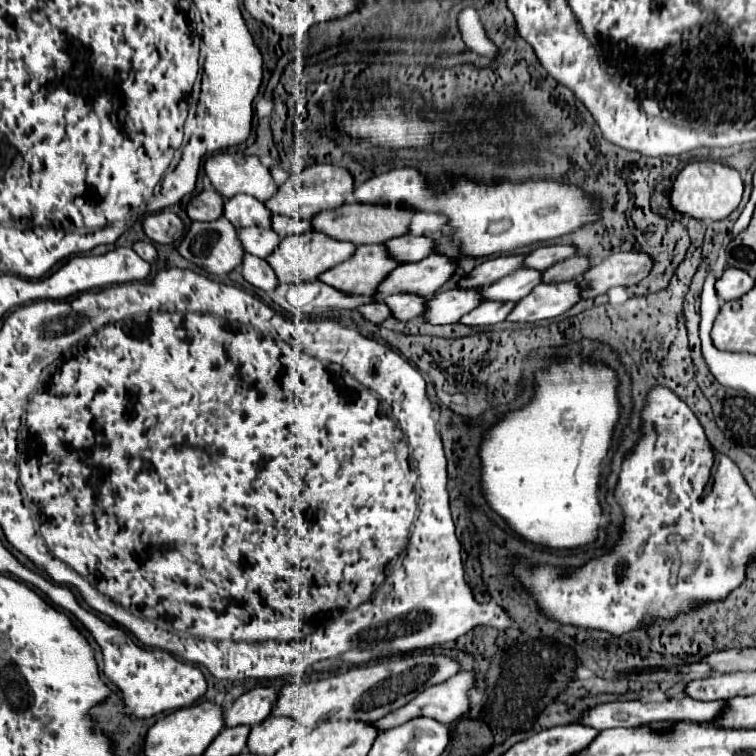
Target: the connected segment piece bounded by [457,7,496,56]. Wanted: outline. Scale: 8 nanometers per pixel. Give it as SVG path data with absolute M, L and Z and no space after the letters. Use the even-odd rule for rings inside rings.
M464 8L457 17L457 23L464 43L469 49L482 56L496 56L496 46L486 38L486 32L475 9Z

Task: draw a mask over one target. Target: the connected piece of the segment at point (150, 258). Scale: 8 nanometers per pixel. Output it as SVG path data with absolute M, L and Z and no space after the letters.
M134 242L134 252L142 258L142 260L146 260L146 262L154 262L156 260L156 248L154 248L154 244L150 244L150 242Z

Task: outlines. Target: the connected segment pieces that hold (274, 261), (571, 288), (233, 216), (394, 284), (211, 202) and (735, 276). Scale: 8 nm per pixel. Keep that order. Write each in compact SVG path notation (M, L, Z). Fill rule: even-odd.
M302 232L296 236L286 236L280 240L278 248L266 258L266 262L272 266L272 270L276 272L278 282L312 282L318 278L318 274L330 270L332 266L344 262L346 258L350 258L350 254L354 254L356 246L350 242L338 242L330 236L318 234L318 232Z
M578 282L566 284L538 284L526 298L518 300L506 320L510 322L538 322L554 318L570 310L580 300Z
M236 194L224 202L224 218L230 220L230 224L236 228L270 228L270 216L272 214L264 208L264 204L256 198L250 198L248 194Z
M430 254L422 262L412 262L406 266L398 266L386 276L378 290L374 292L374 298L378 302L384 302L386 296L392 294L418 294L428 296L440 290L440 286L454 274L456 262L448 256Z
M202 190L188 202L186 214L190 220L198 222L218 220L222 216L222 198L216 194L216 190Z
M726 268L722 278L716 280L716 294L720 300L732 302L744 296L752 286L754 286L754 280L744 270Z

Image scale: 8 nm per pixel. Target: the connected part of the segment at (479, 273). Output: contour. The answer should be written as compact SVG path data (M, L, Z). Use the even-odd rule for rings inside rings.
M506 254L506 256L496 256L496 258L488 258L482 264L478 264L470 276L464 276L458 282L458 288L462 290L474 290L474 288L484 288L494 284L496 280L504 278L506 274L518 270L522 266L522 254Z

